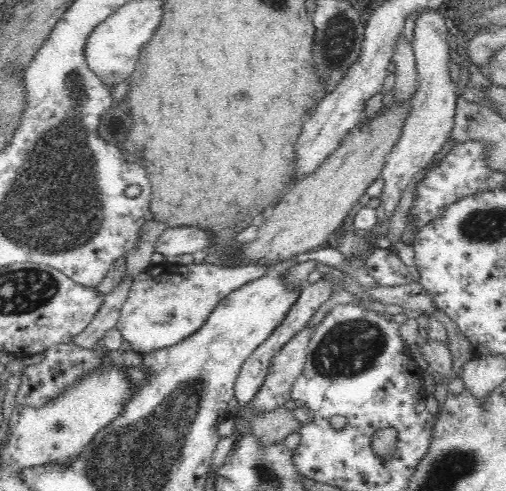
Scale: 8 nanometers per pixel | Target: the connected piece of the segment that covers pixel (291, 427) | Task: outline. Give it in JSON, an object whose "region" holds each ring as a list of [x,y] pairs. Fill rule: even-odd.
{"region":[[[283,406],[254,417],[250,422],[253,435],[262,445],[274,445],[283,441],[290,433],[298,433],[303,423],[300,423],[292,412]]]}

